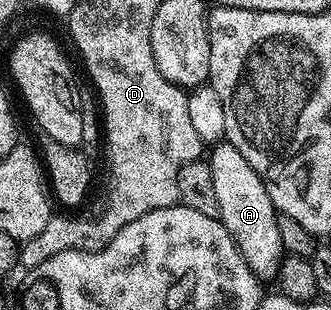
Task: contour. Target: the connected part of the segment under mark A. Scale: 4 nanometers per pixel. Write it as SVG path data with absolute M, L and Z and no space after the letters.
M221 142L211 149L212 156L207 157L210 170L213 171L215 197L218 200L218 218L226 226L226 230L234 238L242 258L246 258L246 266L261 282L275 281L280 274L280 263L286 255L282 246L282 238L278 234L278 213L270 194L266 194L266 186L262 178L238 154L233 144Z

